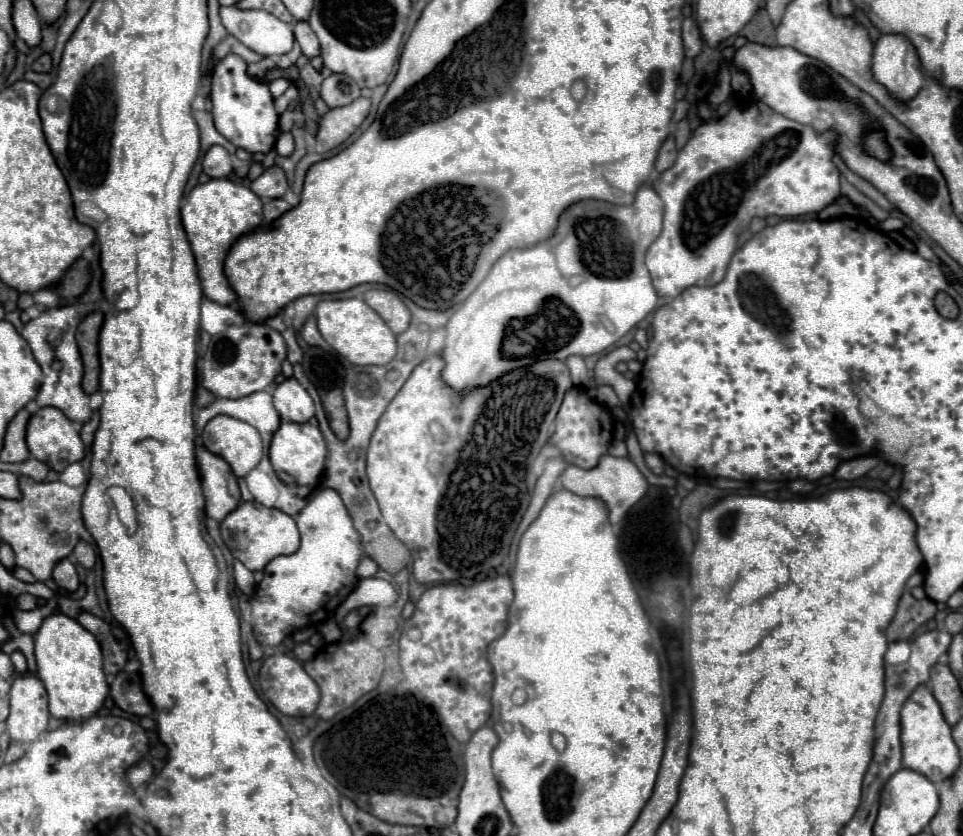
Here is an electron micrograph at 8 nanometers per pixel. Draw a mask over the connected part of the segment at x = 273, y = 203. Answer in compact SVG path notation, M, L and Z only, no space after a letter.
M269 199L263 205L263 219L265 219L265 223L271 223L289 209L291 209L291 205L285 199Z

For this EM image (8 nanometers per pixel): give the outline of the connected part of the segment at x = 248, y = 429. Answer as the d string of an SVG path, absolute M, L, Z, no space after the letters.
M229 415L213 417L201 435L203 445L223 457L237 477L245 477L257 467L263 455L261 437L249 423Z

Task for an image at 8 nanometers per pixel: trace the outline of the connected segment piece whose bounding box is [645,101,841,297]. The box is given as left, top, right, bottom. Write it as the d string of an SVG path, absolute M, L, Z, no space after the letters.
M751 101L749 107L733 103L725 117L699 125L687 145L679 151L675 165L663 171L653 185L665 205L663 231L645 255L645 265L657 295L677 297L693 285L717 285L725 277L727 265L737 249L737 237L753 217L803 217L831 205L841 195L841 175L833 163L837 141L839 135L835 131L817 133L809 125L779 115L761 101Z

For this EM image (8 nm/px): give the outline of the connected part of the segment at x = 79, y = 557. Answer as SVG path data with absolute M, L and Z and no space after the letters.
M79 541L79 543L77 543L77 549L73 551L73 555L75 555L75 561L77 561L79 565L83 565L85 569L91 569L91 567L95 565L95 551L93 551L93 547L91 547L89 543L85 543L85 541Z

